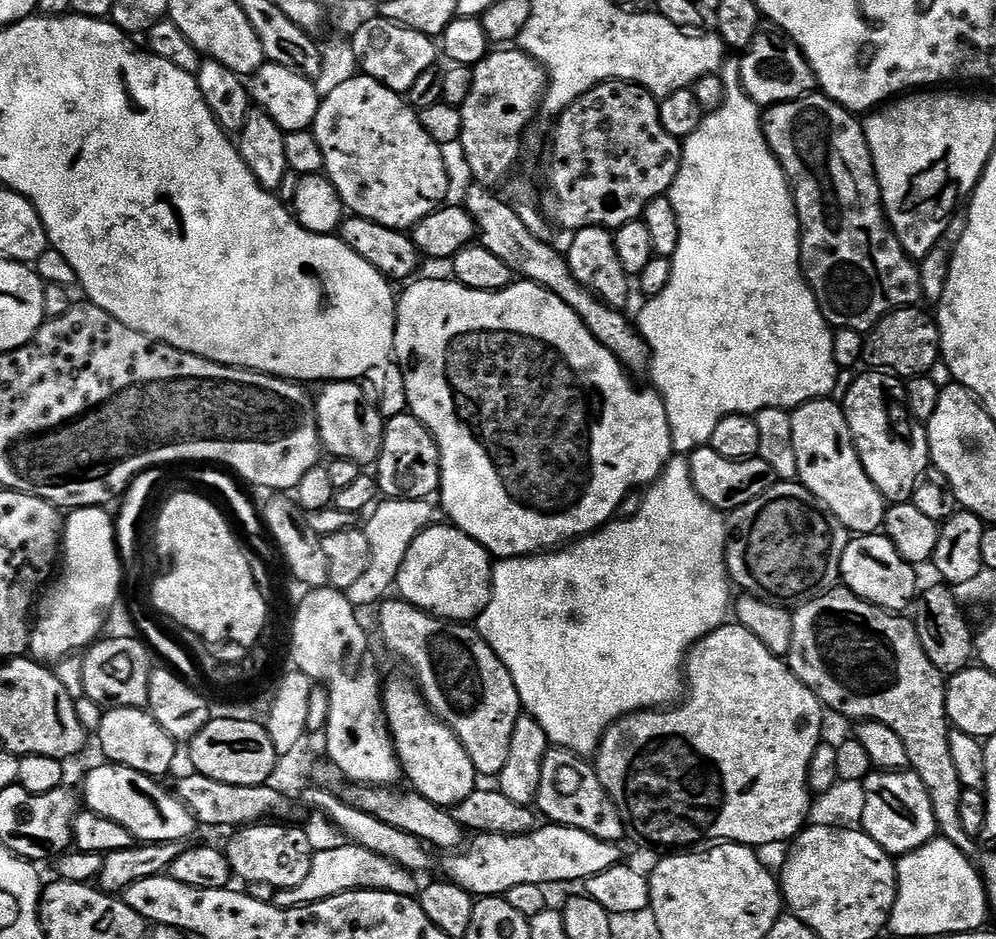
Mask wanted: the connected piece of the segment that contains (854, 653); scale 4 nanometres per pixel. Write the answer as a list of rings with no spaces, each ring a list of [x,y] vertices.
[[[837,586],[824,596],[807,600],[792,612],[792,637],[786,663],[792,673],[820,699],[825,709],[832,711],[833,708],[838,715],[849,716],[852,722],[882,722],[882,726],[890,726],[890,730],[902,738],[908,768],[922,778],[922,786],[926,786],[926,794],[930,794],[937,833],[943,839],[954,842],[958,850],[971,853],[974,840],[966,834],[966,830],[962,830],[962,817],[958,814],[958,802],[962,802],[965,788],[950,759],[946,678],[936,669],[934,662],[926,658],[922,642],[918,642],[915,623],[907,615],[882,610],[870,602],[859,600],[847,588]]]

